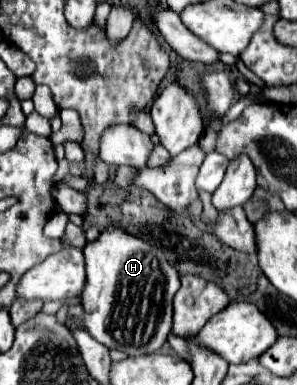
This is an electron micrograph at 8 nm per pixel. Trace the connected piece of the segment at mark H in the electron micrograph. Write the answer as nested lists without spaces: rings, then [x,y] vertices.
[[[108,227],[94,243],[86,243],[84,259],[86,285],[80,293],[80,303],[84,307],[82,321],[86,331],[108,349],[118,349],[126,355],[160,351],[172,327],[172,299],[180,289],[180,275],[164,253],[118,227]]]

